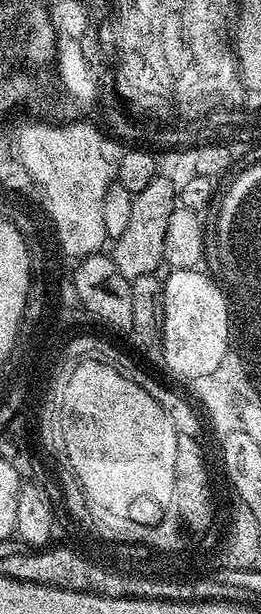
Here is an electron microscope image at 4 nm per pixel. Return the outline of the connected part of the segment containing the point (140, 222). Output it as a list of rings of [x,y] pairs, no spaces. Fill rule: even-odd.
[[[158,174],[146,190],[135,193],[132,198],[132,209],[130,210],[130,222],[126,230],[120,236],[115,237],[116,244],[110,249],[110,255],[114,266],[123,276],[132,281],[139,275],[150,275],[155,273],[164,264],[164,247],[166,246],[166,225],[170,222],[170,214],[178,206],[178,188],[172,185],[164,177]]]

